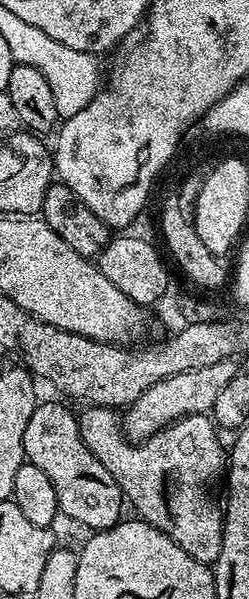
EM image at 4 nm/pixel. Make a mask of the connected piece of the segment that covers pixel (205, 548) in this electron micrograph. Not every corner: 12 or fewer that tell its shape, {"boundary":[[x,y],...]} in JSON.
{"boundary":[[114,409],[79,416],[83,442],[146,524],[212,566],[223,512],[205,483],[227,460],[214,421],[148,440]]}

